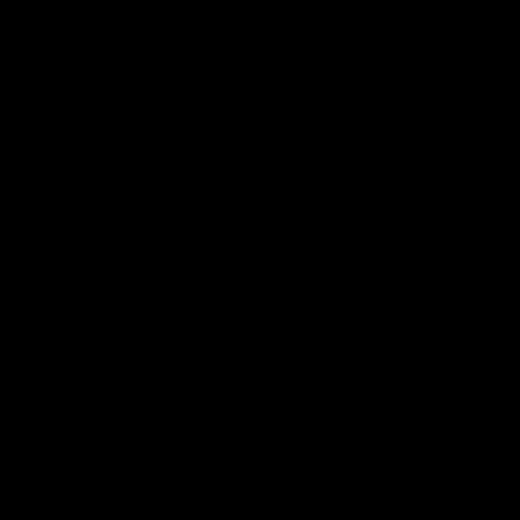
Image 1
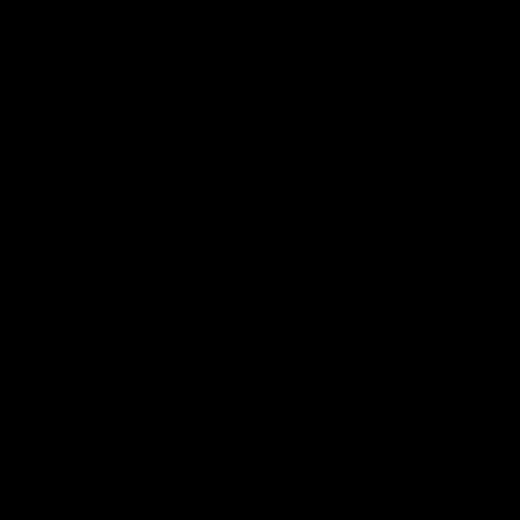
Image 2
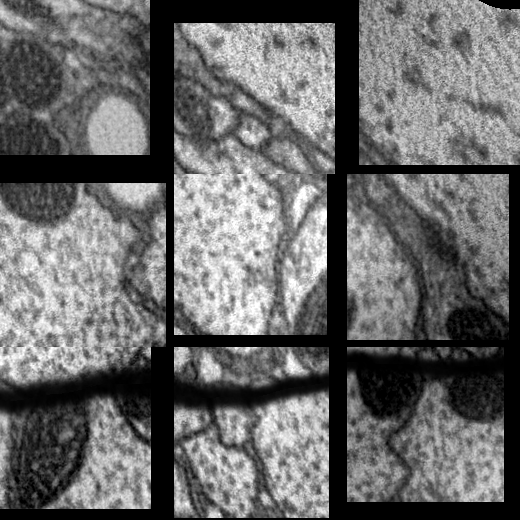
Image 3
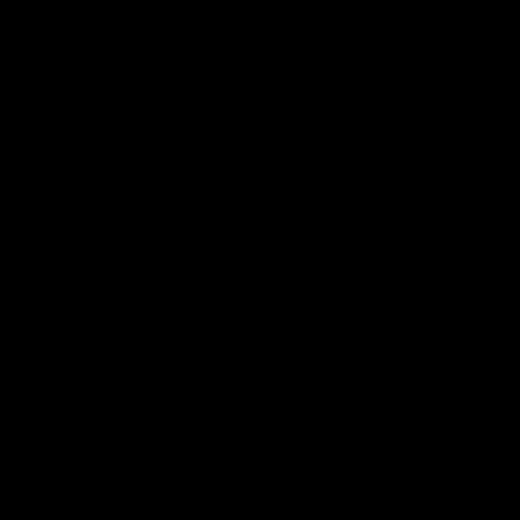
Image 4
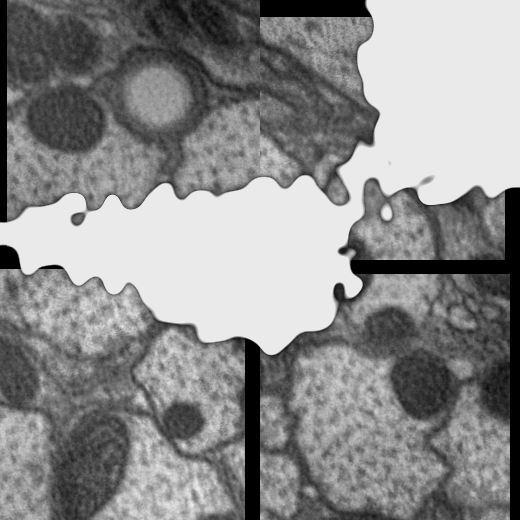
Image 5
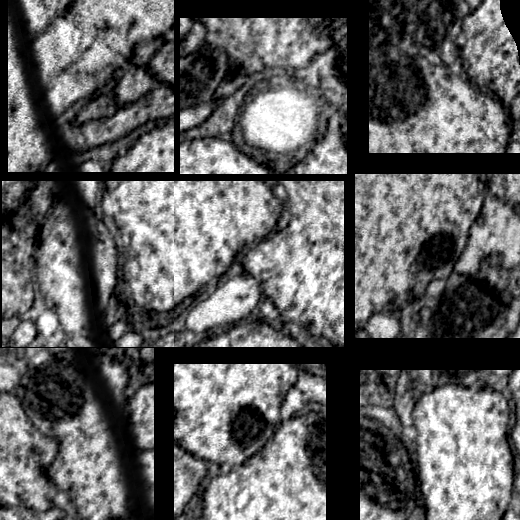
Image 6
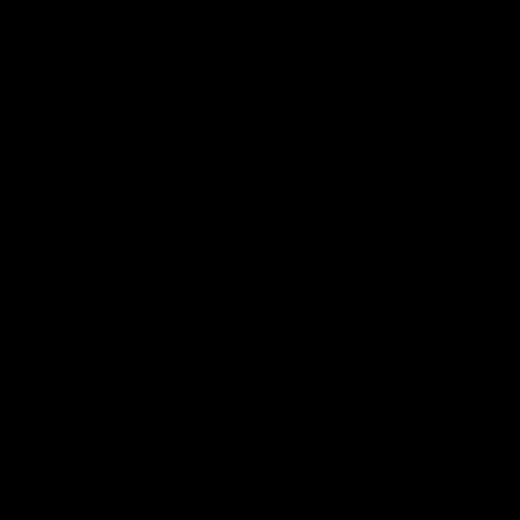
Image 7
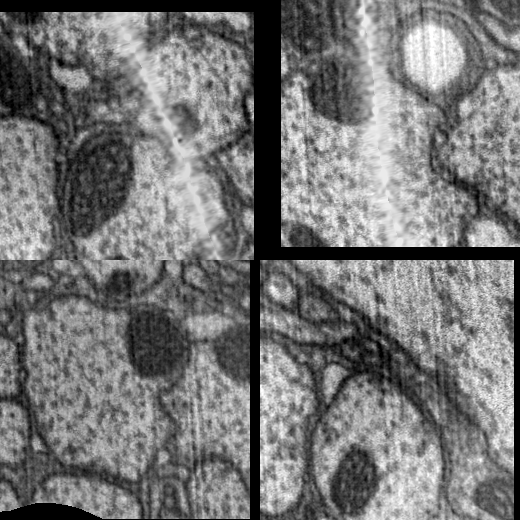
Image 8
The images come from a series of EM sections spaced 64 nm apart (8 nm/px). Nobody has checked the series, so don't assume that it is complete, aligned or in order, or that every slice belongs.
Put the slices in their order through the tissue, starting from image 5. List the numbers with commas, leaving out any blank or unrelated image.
5, 3, 8, 6

